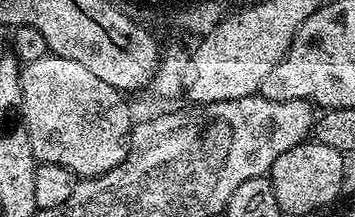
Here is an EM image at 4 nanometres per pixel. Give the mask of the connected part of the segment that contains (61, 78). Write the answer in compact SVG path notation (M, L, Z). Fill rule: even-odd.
M55 56L27 63L20 71L20 83L24 123L37 163L58 164L81 179L97 178L122 165L134 117L121 91L98 80L84 65Z

